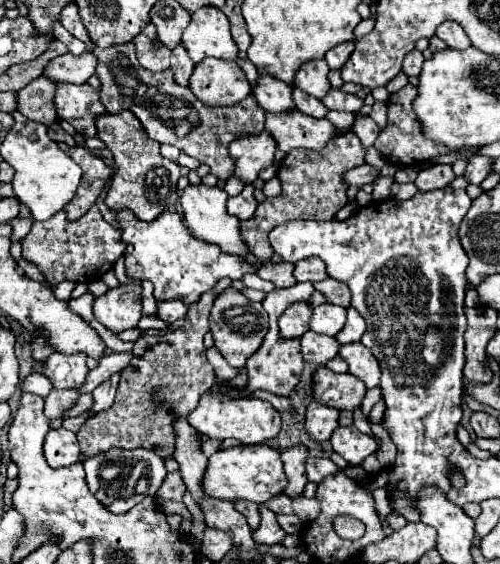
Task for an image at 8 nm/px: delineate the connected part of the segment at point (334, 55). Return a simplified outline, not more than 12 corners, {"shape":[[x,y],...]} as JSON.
{"shape":[[355,41],[335,45],[325,55],[331,69],[341,69],[355,51]]}

